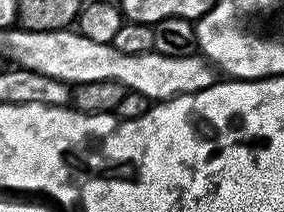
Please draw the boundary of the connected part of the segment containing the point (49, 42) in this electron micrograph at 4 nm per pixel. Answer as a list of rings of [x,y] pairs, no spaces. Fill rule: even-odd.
[[[74,28],[59,29],[56,33],[35,33],[33,47],[35,48],[33,69],[39,73],[54,74],[60,81],[66,81],[68,83],[116,81],[117,83],[121,83],[124,89],[132,93],[145,95],[155,103],[170,101],[171,98],[180,97],[186,93],[196,93],[216,84],[217,81],[216,70],[202,56],[170,57],[169,55],[161,55],[157,52],[142,53],[141,55],[125,55],[121,51],[117,51],[114,44],[102,45],[101,43],[93,43],[93,39],[85,39]]]

